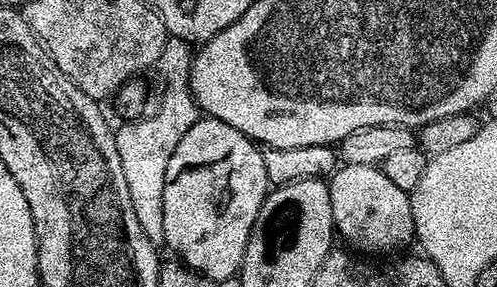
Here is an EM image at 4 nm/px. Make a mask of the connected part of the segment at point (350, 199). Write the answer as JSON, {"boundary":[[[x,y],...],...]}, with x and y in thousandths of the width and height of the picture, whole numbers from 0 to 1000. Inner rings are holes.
{"boundary":[[[692,571],[678,585],[658,631],[662,697],[668,714],[668,753],[674,805],[708,854],[740,878],[777,878],[817,854],[833,829],[833,770],[825,679],[773,613],[769,592],[744,575]]]}

